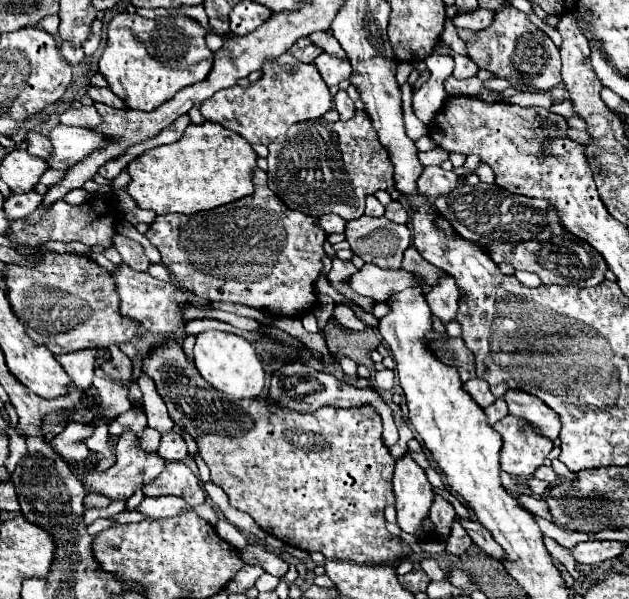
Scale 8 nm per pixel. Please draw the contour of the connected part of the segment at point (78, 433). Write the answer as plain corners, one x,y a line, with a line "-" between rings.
67,422
61,434
57,434
49,446
55,454
59,454
65,462
83,462
89,456
89,448
85,446
85,440
93,434
97,426
81,424
81,422

